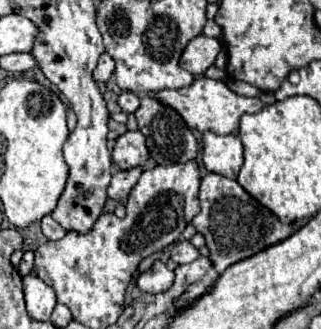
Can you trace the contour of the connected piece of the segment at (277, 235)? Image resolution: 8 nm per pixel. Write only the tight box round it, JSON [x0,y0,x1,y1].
[192,173,296,275]

